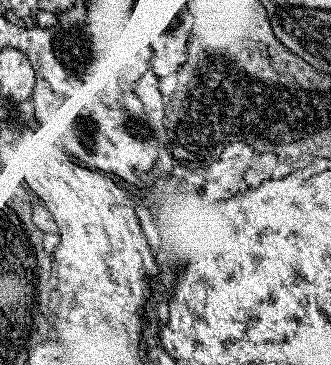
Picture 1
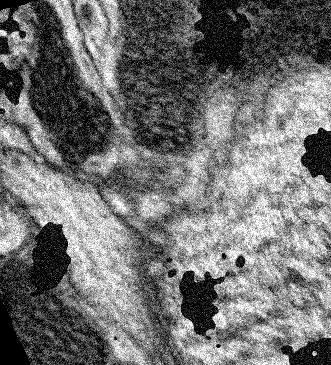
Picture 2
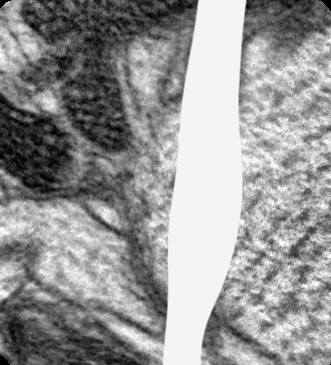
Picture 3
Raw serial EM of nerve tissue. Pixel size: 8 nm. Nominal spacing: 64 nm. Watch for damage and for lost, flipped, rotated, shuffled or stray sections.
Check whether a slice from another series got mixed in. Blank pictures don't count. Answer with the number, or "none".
none

